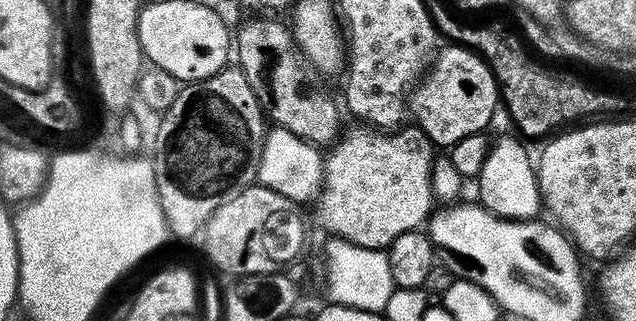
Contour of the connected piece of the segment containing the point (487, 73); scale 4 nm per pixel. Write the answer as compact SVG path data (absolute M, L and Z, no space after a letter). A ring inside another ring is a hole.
M455 42L435 53L430 71L411 89L410 116L433 145L451 149L467 135L483 133L501 103L496 75L488 68L479 52Z

